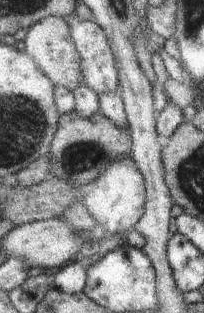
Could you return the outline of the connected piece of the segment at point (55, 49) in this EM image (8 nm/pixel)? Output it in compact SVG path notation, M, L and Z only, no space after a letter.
M52 16L43 19L27 30L25 42L27 49L42 66L57 86L63 85L76 91L86 84L86 75L83 70L82 54L74 39L72 24L65 17Z

